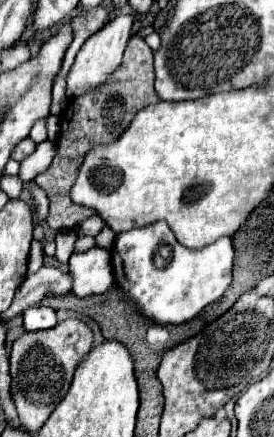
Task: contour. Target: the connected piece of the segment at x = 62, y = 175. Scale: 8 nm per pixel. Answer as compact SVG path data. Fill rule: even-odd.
M132 36L126 46L122 64L108 76L108 80L82 96L70 98L66 108L62 110L62 116L60 116L62 130L60 130L60 138L56 140L56 156L52 160L50 168L34 178L34 182L46 192L46 196L50 200L50 212L46 218L50 228L72 230L82 220L86 220L88 216L94 214L94 210L74 204L68 196L68 192L78 176L78 168L82 164L84 154L94 144L116 140L124 132L126 124L130 124L130 120L134 118L134 112L138 112L146 104L154 104L154 102L158 102L158 96L154 90L152 50L142 38Z

